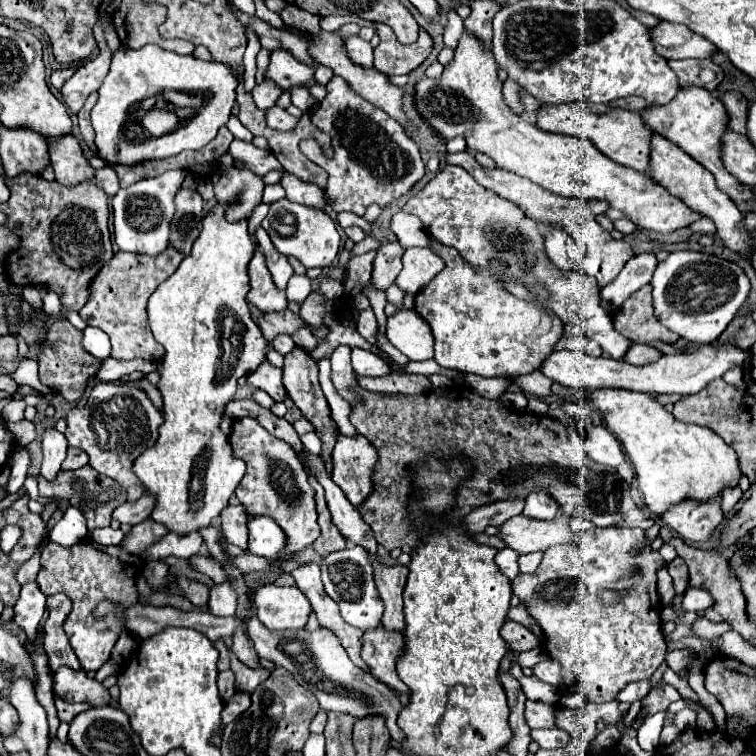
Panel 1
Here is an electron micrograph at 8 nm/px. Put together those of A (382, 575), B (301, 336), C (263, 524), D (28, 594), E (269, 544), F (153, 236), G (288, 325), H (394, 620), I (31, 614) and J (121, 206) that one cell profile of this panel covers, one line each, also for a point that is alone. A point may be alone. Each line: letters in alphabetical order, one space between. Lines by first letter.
A H
B
C E
D I
F J
G

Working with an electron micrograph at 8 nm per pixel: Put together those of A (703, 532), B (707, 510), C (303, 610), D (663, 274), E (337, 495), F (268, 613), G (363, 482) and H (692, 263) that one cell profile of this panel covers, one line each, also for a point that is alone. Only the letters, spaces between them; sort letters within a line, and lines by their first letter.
A B
C F
D H
E
G

